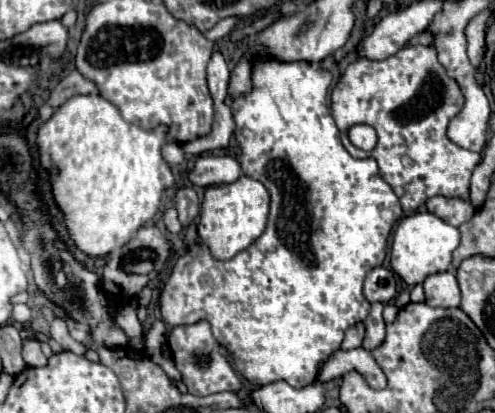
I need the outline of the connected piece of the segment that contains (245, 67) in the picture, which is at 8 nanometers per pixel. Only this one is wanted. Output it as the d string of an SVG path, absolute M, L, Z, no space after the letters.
M250 56L244 58L236 68L234 72L230 74L230 88L228 88L228 94L232 98L248 92L252 88L252 82L250 82L250 70L252 70L252 60Z

